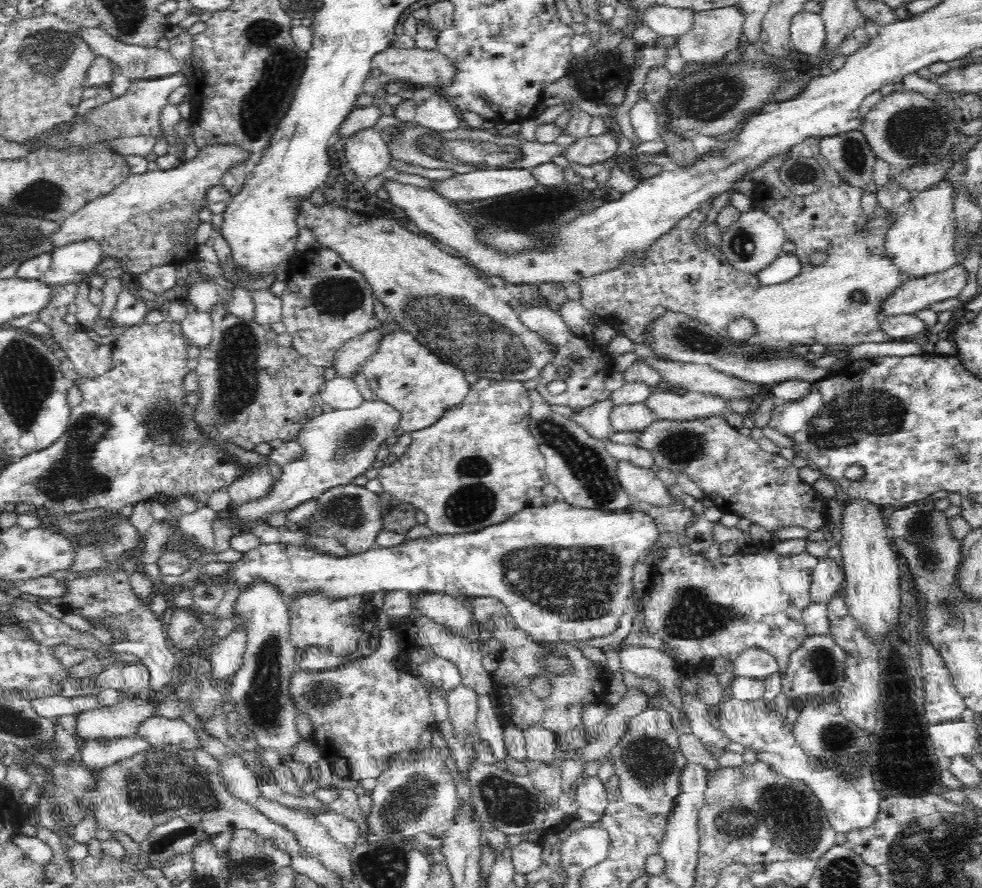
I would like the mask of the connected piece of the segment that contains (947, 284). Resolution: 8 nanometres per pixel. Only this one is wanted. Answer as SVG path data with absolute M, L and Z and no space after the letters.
M954 265L946 270L909 278L882 304L882 315L911 315L932 308L944 300L957 298L966 288L966 268Z

